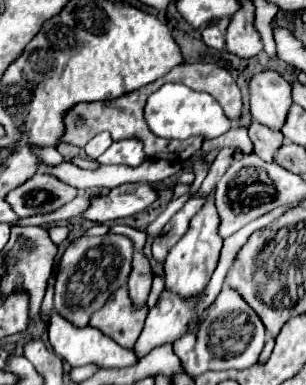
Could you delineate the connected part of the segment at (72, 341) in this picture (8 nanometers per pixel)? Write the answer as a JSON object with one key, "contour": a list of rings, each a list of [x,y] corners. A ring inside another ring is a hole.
{"contour":[[[52,313],[52,321],[50,321],[48,333],[50,333],[52,349],[70,367],[80,367],[80,365],[90,365],[92,363],[92,365],[98,365],[100,369],[122,369],[122,367],[138,363],[138,357],[136,357],[136,353],[132,353],[132,349],[120,347],[116,341],[112,341],[104,333],[100,333],[100,329],[94,329],[94,327],[78,329],[72,323],[68,323],[64,317],[60,317],[58,313]]]}

